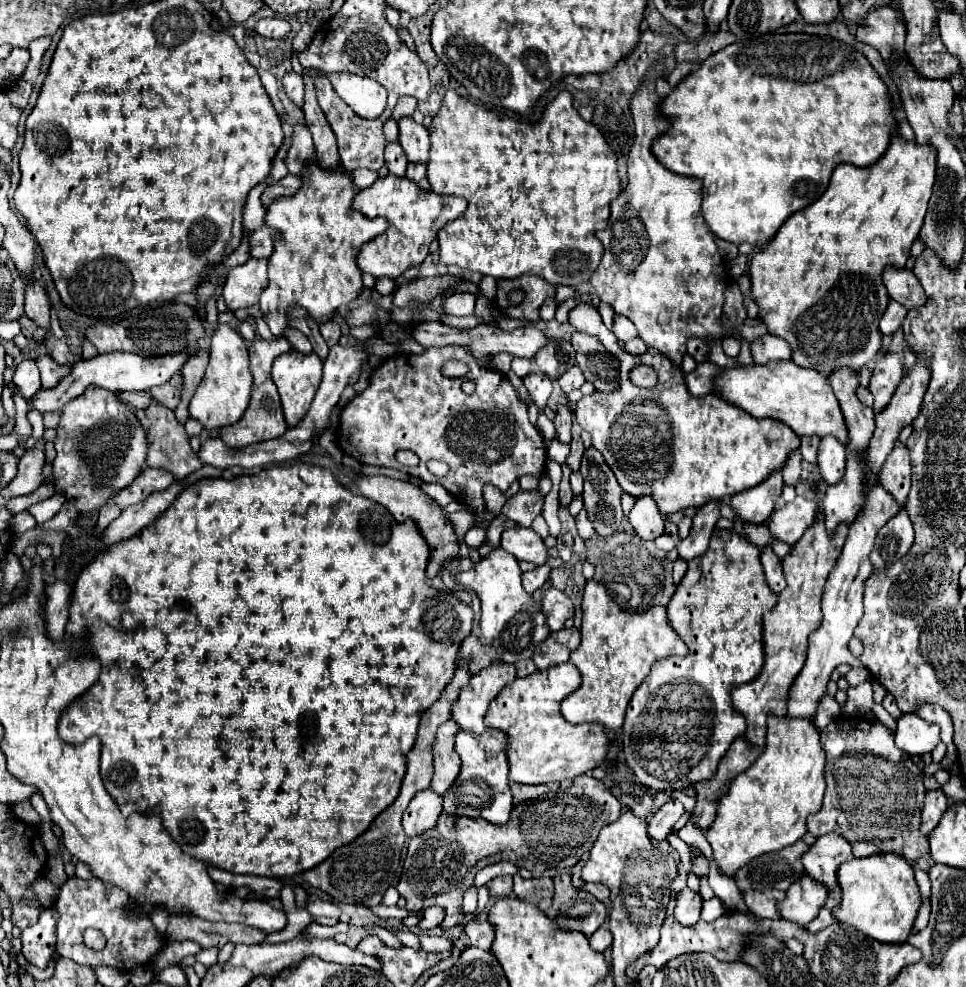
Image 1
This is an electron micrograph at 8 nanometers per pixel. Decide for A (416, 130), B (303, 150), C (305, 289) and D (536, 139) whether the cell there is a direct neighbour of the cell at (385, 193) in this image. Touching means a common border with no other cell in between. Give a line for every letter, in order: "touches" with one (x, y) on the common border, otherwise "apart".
A: apart
B: apart
C: touches (374, 237)
D: touches (457, 216)

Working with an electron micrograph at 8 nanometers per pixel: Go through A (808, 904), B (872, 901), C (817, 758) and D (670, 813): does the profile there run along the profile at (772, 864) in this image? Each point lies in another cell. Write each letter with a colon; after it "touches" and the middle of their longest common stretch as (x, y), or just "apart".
A: touches (795, 881)
B: apart
C: touches (767, 852)
D: apart

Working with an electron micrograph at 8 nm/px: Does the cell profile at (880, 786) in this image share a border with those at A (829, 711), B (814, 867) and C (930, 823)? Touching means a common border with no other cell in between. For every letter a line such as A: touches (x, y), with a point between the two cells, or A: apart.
A: touches (829, 723)
B: touches (835, 833)
C: touches (920, 815)

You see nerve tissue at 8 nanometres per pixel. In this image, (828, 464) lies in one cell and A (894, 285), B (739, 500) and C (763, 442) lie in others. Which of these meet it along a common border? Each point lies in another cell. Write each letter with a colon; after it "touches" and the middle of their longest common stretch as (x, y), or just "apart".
A: apart
B: apart
C: apart

